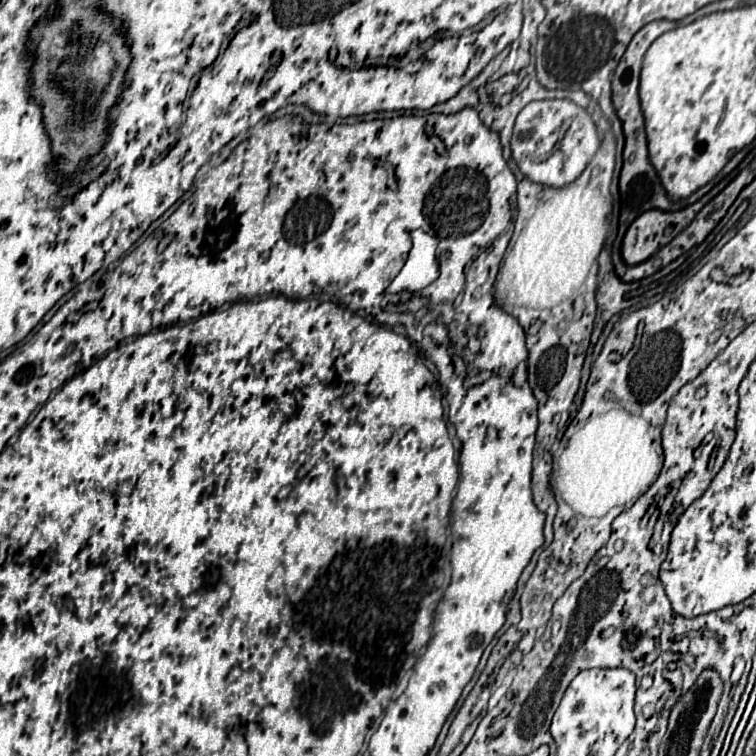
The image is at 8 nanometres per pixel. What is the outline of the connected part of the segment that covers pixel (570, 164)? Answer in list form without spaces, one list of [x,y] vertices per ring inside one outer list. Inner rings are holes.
[[[568,99],[532,101],[528,103],[528,107],[522,109],[522,115],[516,117],[514,135],[512,135],[512,157],[518,163],[522,175],[528,177],[532,183],[548,187],[566,187],[574,183],[582,175],[594,153],[598,151],[598,147],[600,147],[600,137],[594,121],[582,107],[574,105]],[[566,119],[572,119],[572,123],[566,129],[560,147],[554,149],[558,143],[560,127]]]

